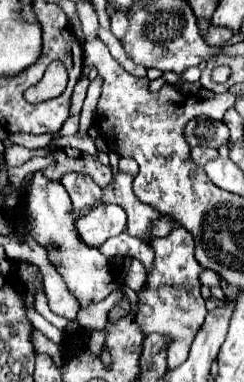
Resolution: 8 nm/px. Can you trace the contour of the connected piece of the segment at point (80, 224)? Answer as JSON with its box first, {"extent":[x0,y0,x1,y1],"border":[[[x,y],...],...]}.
{"extent":[76,204,126,246],"border":[[[100,204],[76,220],[76,230],[86,244],[100,246],[108,238],[126,230],[124,208],[116,204]]]}

